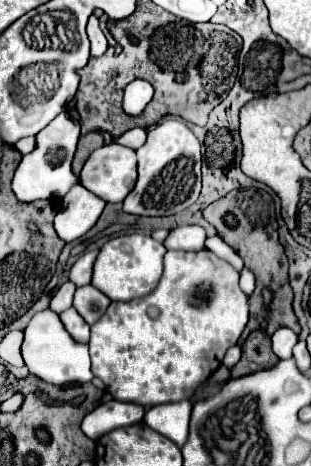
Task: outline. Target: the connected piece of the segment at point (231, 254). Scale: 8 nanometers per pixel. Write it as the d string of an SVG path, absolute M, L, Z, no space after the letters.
M209 237L207 241L205 241L205 247L209 249L209 251L213 251L217 257L221 257L221 259L225 259L227 263L231 263L237 271L241 271L243 269L243 261L241 261L241 257L221 239L221 237Z

